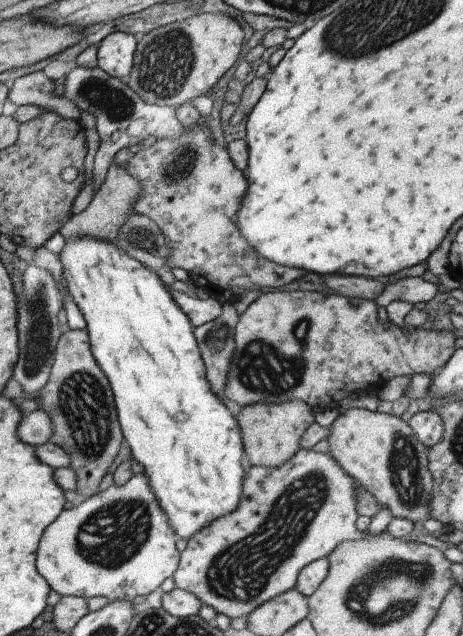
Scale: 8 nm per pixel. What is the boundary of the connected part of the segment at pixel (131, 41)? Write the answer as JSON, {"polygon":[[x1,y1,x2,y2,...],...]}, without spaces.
{"polygon":[[121,31,109,34,98,45,98,67,108,75,127,80,137,45,134,34]]}

